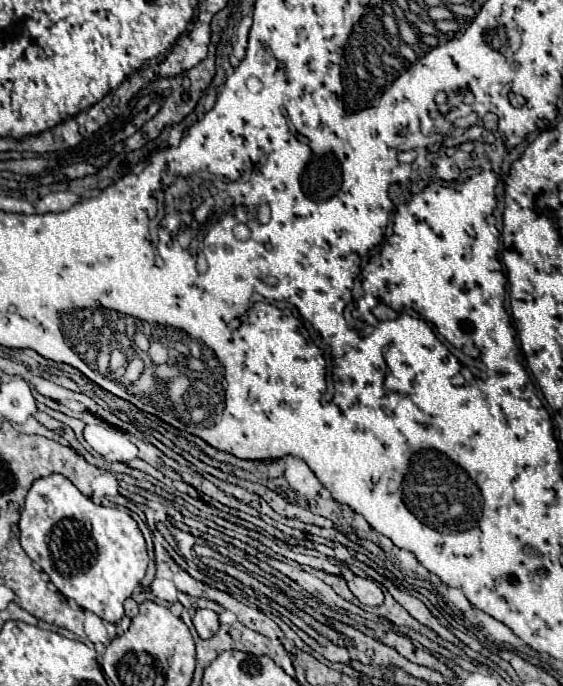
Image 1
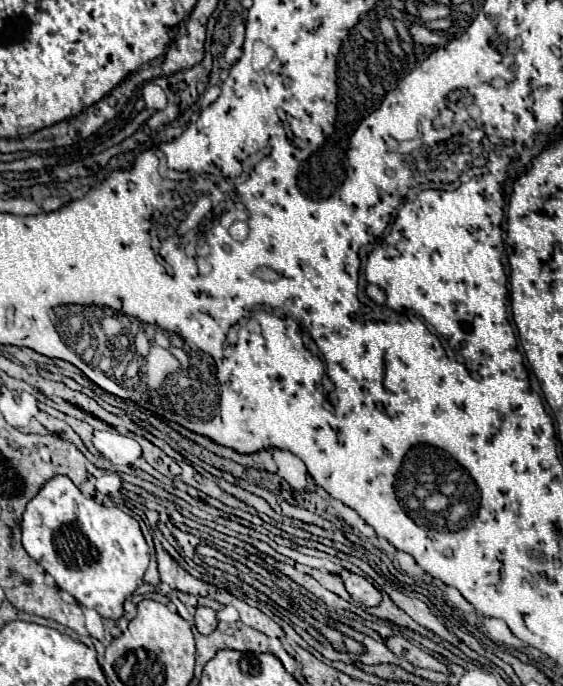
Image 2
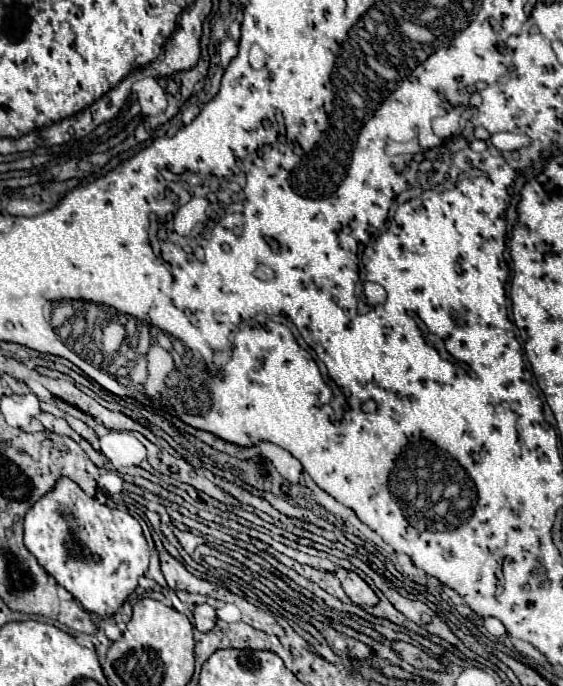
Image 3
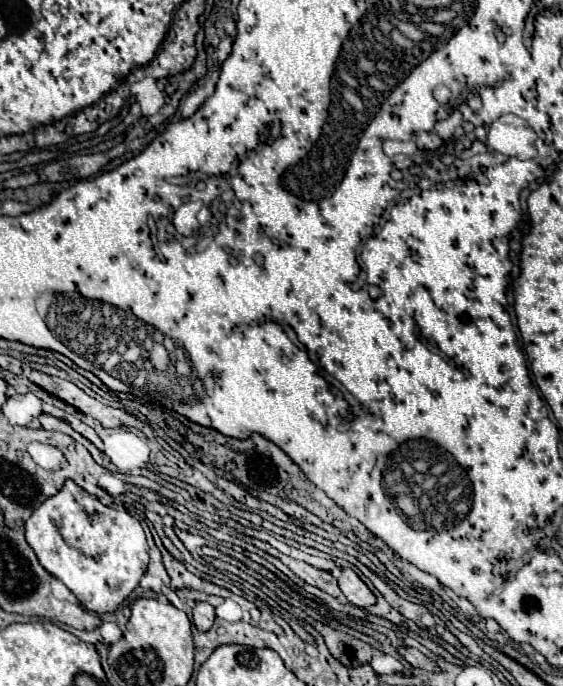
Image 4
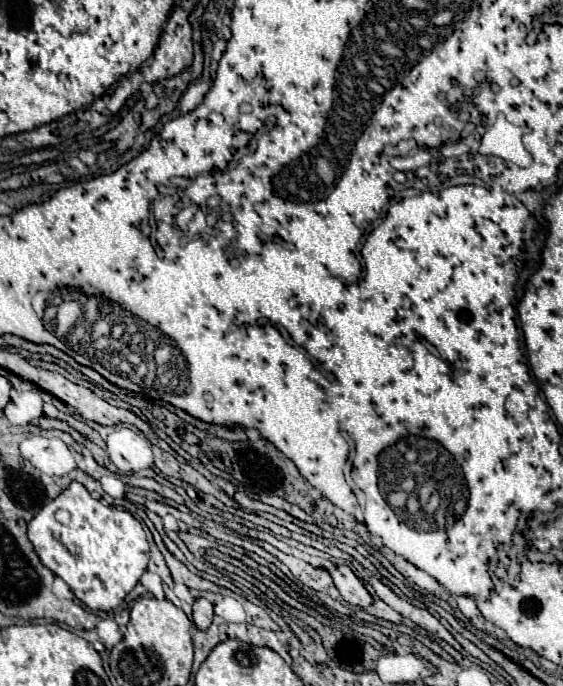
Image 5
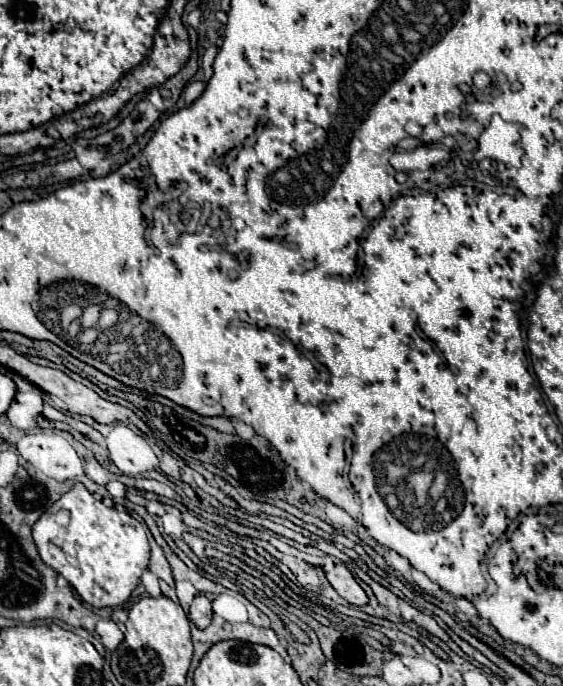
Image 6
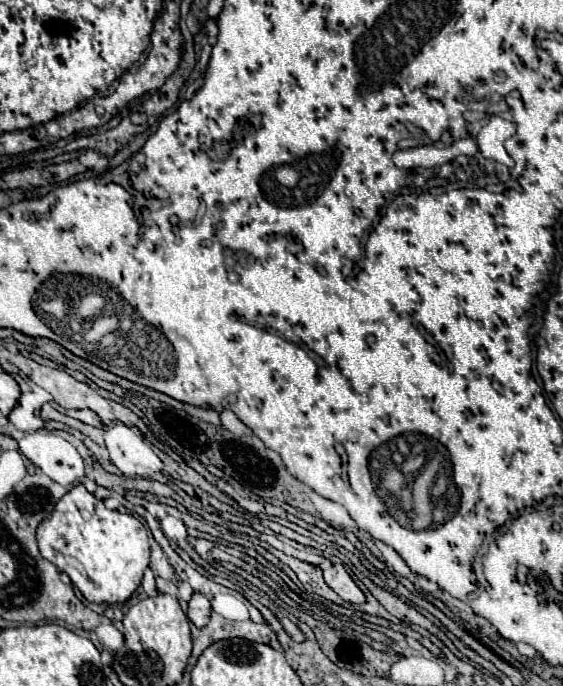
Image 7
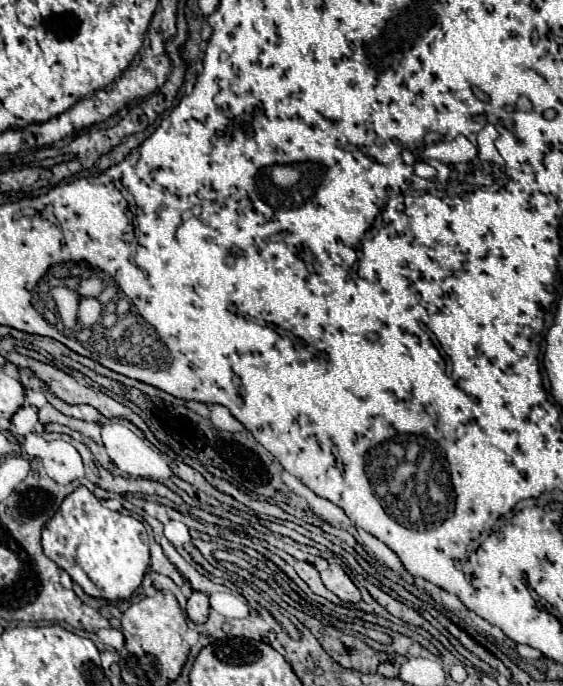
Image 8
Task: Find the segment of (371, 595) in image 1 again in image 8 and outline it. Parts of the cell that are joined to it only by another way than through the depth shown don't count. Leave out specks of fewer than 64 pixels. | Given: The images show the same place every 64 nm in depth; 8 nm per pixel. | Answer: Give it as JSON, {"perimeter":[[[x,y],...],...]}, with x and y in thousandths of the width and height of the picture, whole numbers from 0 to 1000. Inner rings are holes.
{"perimeter":[[[558,813],[554,822],[568,831],[568,843],[572,843],[575,854],[586,863],[593,863],[604,875],[625,878],[625,880],[639,878],[636,857],[625,851],[625,845],[615,840],[615,834],[597,819],[579,819],[572,813]]]}

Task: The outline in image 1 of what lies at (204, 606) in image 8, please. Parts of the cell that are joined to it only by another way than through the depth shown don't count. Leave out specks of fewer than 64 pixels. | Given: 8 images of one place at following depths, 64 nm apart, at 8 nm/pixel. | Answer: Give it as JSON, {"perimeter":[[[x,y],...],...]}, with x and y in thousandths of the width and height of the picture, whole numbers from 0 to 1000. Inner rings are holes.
{"perimeter":[[[352,886],[352,889],[345,892],[341,907],[345,907],[345,915],[348,915],[348,921],[355,924],[355,930],[380,927],[380,924],[384,924],[384,915],[391,913],[387,895],[377,892],[377,889],[359,889],[359,886]]]}

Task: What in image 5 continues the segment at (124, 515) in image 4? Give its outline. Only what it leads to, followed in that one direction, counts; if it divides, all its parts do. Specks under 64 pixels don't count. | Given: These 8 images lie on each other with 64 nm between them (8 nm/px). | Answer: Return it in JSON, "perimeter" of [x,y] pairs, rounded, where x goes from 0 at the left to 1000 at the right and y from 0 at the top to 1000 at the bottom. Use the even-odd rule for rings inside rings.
{"perimeter":[[[128,703],[99,729],[85,732],[67,746],[67,752],[50,764],[50,784],[60,793],[60,802],[71,810],[75,822],[85,825],[99,840],[107,840],[128,857],[131,869],[160,889],[202,889],[206,883],[213,883],[224,866],[249,848],[249,840],[259,831],[266,813],[266,799],[252,764],[224,743],[210,743],[202,738],[178,741],[178,729],[163,726],[160,717],[142,703]],[[121,735],[156,735],[149,746],[163,746],[163,752],[178,752],[178,764],[192,770],[192,813],[181,810],[178,816],[167,819],[146,816],[139,810],[128,810],[121,799],[114,799],[114,793],[107,793],[99,781],[92,781],[92,752],[107,741],[121,741]]]}

